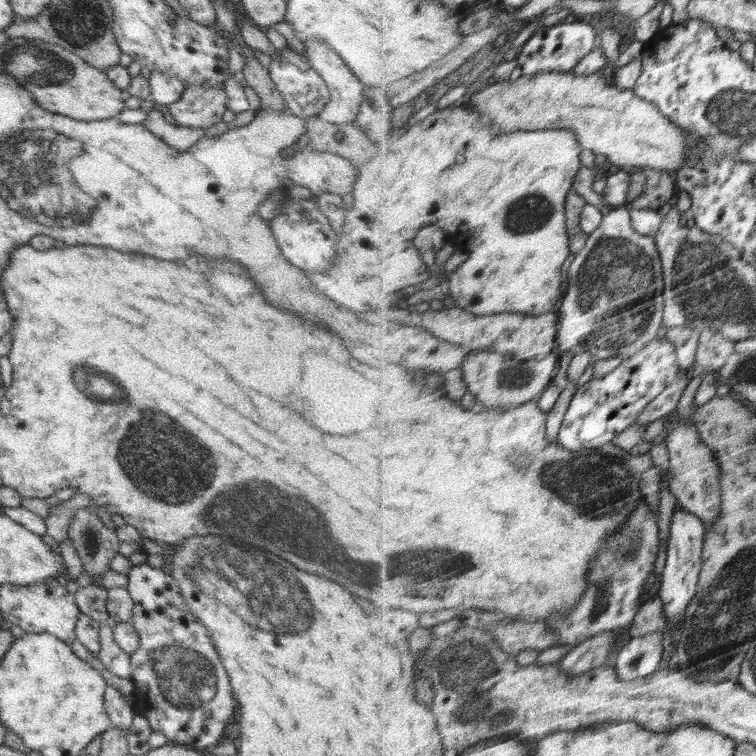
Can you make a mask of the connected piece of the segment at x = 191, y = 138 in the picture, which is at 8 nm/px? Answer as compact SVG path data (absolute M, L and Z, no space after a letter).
M152 109L148 112L144 125L159 139L177 150L177 153L186 152L196 141L199 141L205 133L205 129L197 129L178 124L168 124L163 113Z

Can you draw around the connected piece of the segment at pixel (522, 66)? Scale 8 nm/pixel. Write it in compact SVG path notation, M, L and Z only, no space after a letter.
M588 19L571 24L556 25L543 33L533 35L524 48L515 54L518 65L510 79L518 80L523 76L532 76L542 72L573 72L571 70L574 70L590 52L596 50L599 44L598 30L589 24Z

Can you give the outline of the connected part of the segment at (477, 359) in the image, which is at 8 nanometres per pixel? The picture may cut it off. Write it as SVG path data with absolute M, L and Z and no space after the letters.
M472 351L462 370L465 371L465 379L469 384L469 392L476 396L478 408L491 410L501 406L502 408L514 408L527 402L539 401L549 385L556 378L556 368L560 362L561 354L556 351L543 359L517 359L512 352Z

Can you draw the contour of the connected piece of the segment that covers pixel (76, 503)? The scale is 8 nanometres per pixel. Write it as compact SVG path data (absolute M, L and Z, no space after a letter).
M76 493L70 500L60 501L60 505L52 507L50 514L44 519L46 535L52 537L59 544L68 539L68 525L70 519L79 508L92 505L94 501L86 494Z

